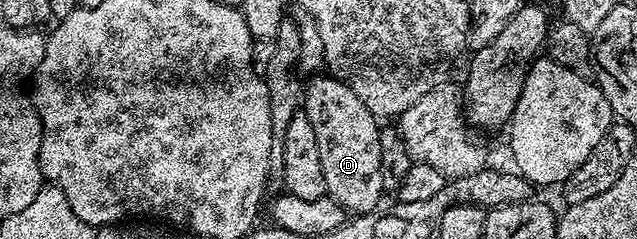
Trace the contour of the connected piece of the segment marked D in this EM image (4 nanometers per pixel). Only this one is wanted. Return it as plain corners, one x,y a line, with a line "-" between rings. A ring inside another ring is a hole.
316,74
311,78
313,80
307,81
304,89
302,114
310,118
314,138
318,138
318,154
322,157
328,195
349,213
375,213
376,203
385,195
380,173
381,125
366,102
362,102
344,80
331,74

